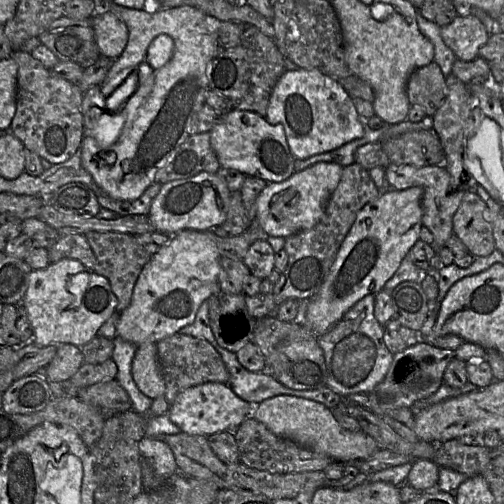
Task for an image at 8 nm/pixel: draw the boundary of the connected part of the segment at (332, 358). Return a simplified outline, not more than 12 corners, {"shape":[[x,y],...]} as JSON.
{"shape":[[375,294],[318,337],[326,386],[371,393],[393,361]]}

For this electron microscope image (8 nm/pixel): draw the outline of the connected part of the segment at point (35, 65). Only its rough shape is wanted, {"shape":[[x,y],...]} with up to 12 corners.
{"shape":[[15,50],[10,132],[53,165],[84,137],[84,91]]}

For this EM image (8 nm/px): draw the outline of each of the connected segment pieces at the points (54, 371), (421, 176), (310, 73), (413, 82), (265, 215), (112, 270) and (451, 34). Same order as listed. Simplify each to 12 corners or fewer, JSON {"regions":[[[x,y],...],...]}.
{"regions":[[[60,344],[45,367],[54,382],[70,380],[84,363],[82,349]],[[444,165],[386,167],[388,186],[422,187],[423,225],[437,252],[453,234],[465,189]],[[283,73],[266,120],[301,160],[364,135],[345,88]],[[435,62],[416,69],[406,87],[410,104],[433,116],[446,97]],[[317,162],[267,183],[254,216],[287,238],[324,216],[343,167]],[[91,231],[94,271],[110,282],[116,312],[130,305],[152,255],[131,234]],[[474,15],[441,28],[457,59],[478,57],[490,35]]]}

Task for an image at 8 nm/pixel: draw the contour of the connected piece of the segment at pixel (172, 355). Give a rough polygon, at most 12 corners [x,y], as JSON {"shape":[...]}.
{"shape":[[176,333],[157,343],[169,404],[187,388],[228,383],[221,355]]}

